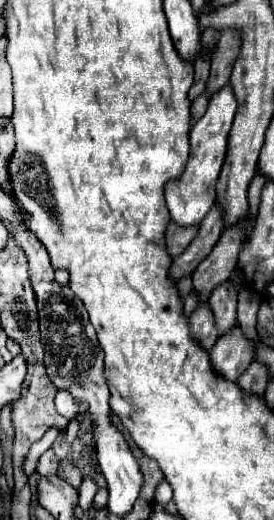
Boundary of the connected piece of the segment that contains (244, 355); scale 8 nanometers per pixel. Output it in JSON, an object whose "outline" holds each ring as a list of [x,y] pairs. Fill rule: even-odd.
{"outline":[[[240,325],[232,327],[228,333],[218,337],[216,345],[210,351],[212,369],[224,379],[236,383],[244,369],[254,359],[254,345],[244,339]]]}

